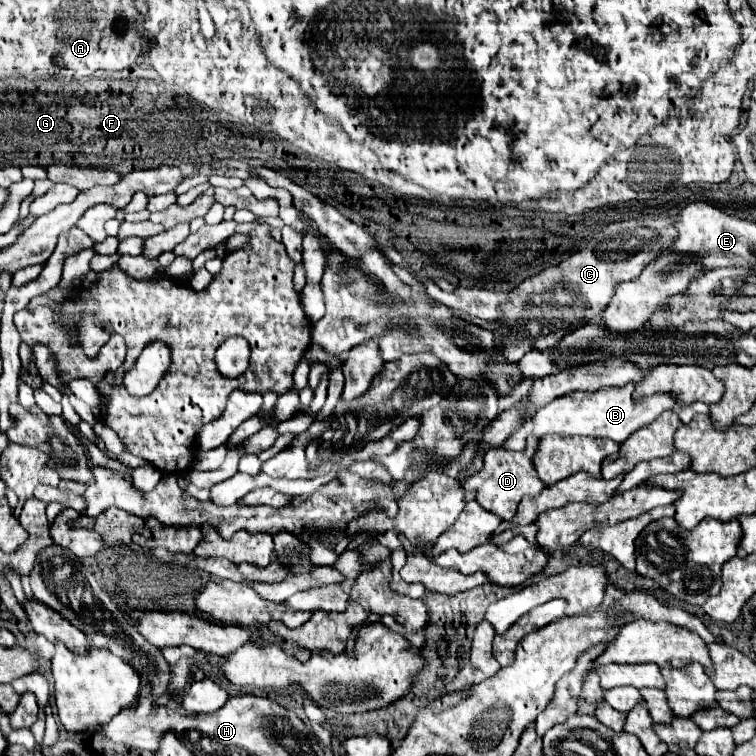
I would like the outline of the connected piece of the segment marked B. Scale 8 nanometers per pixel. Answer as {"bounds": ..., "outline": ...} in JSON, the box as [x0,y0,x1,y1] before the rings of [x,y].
{"bounds":[504,384,676,450],"outline":[[[626,384],[622,388],[602,388],[598,392],[574,392],[564,398],[556,398],[542,410],[534,414],[534,418],[526,420],[506,442],[504,448],[508,450],[524,450],[526,438],[530,434],[542,438],[546,434],[562,434],[562,436],[594,436],[594,438],[610,438],[618,444],[622,444],[632,432],[636,432],[640,426],[650,424],[654,418],[658,418],[664,410],[674,410],[676,406],[676,394],[654,394],[652,398],[640,398],[638,402],[632,400],[634,384]]]}

